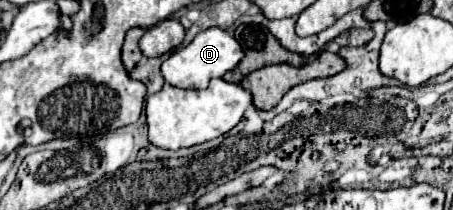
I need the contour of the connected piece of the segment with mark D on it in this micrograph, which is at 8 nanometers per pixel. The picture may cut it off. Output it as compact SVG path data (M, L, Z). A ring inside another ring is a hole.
M210 28L204 30L200 34L196 34L196 38L186 46L180 48L176 52L172 52L164 62L162 62L162 76L168 84L176 86L176 88L206 88L210 84L210 80L214 78L222 78L228 70L236 68L236 64L244 58L242 46L236 42L234 36L230 36L226 30L220 28Z

